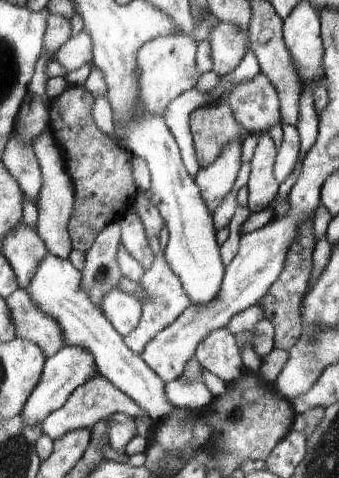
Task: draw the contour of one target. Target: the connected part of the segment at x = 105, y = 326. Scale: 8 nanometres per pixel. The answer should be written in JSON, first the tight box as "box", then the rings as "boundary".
{"box":[24,253,182,425],"boundary":[[[48,253],[42,263],[38,263],[36,275],[30,279],[30,285],[24,287],[30,295],[32,303],[39,312],[54,319],[62,331],[62,339],[66,347],[80,347],[94,357],[97,371],[110,380],[122,393],[128,395],[131,401],[138,405],[154,425],[164,423],[166,419],[174,417],[176,411],[182,407],[174,407],[168,403],[165,383],[144,363],[140,354],[132,351],[120,337],[108,319],[104,317],[98,307],[90,301],[90,295],[81,287],[82,275],[68,258],[62,259]]]}

